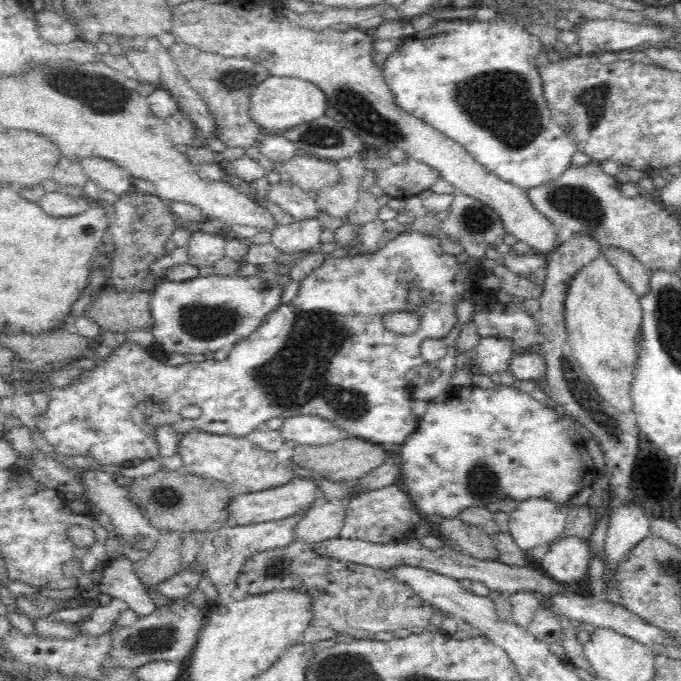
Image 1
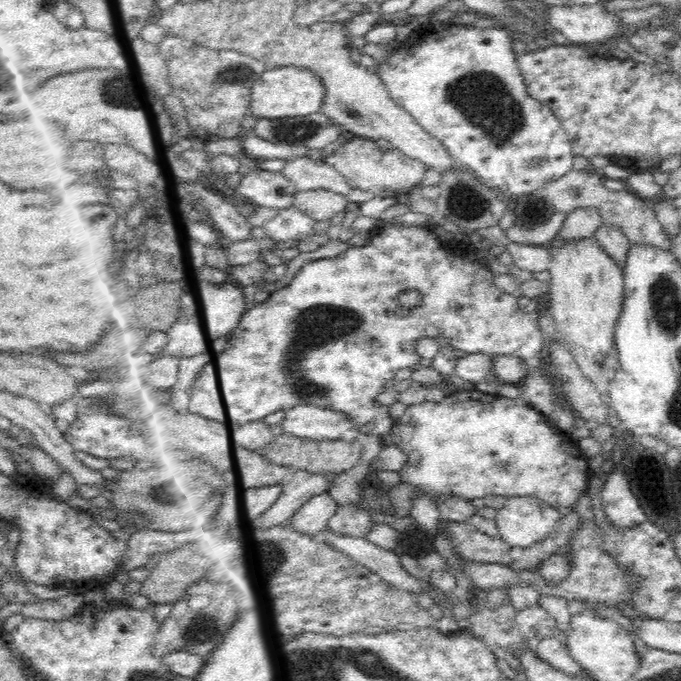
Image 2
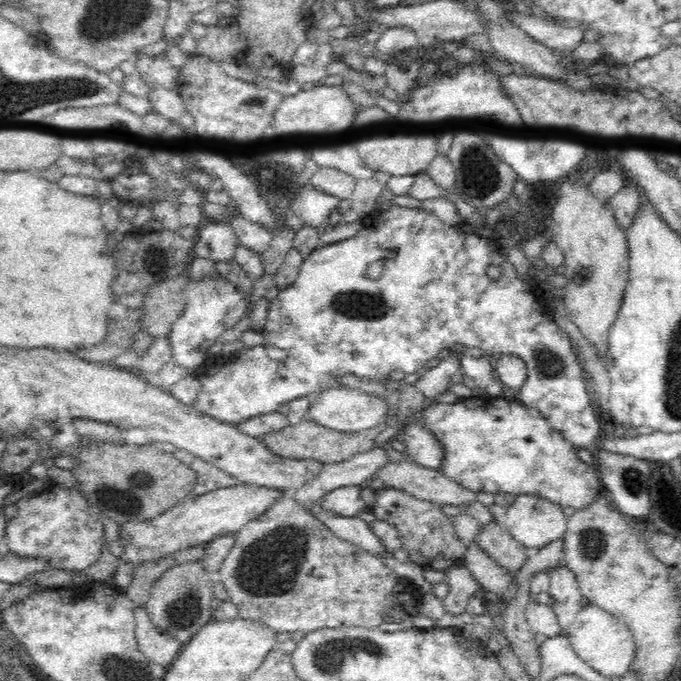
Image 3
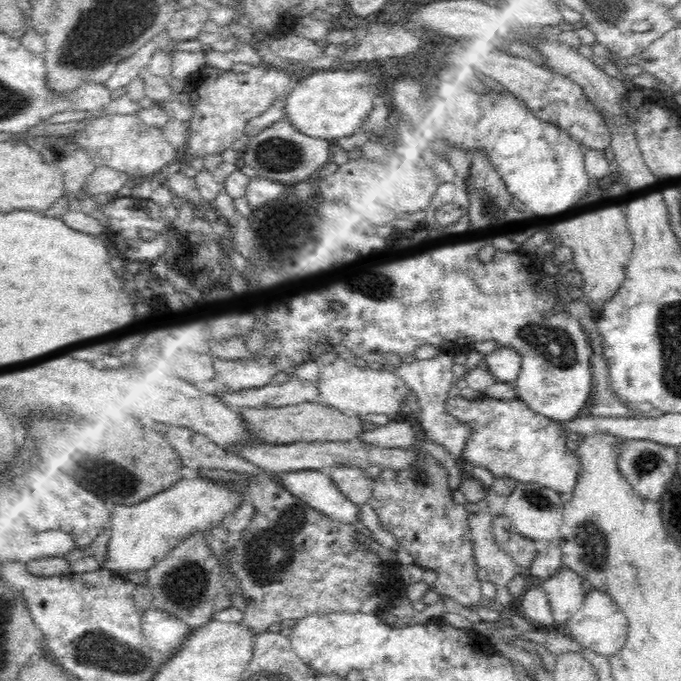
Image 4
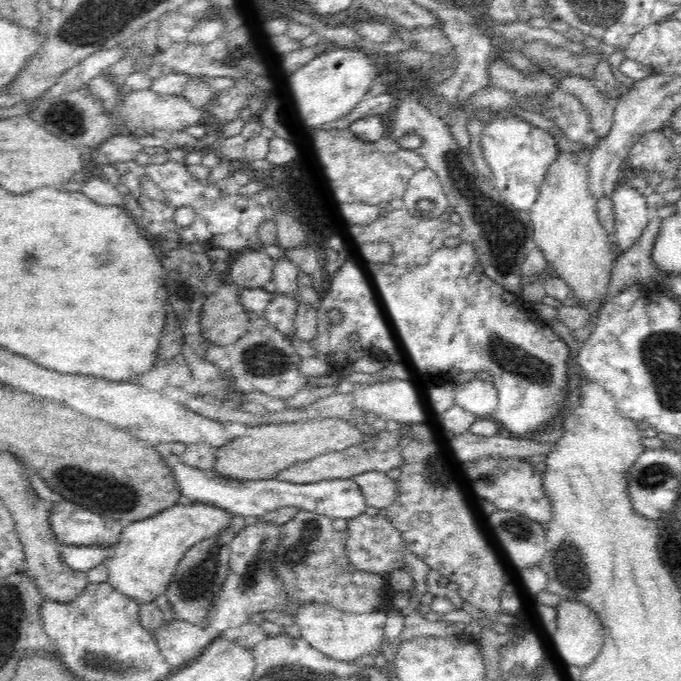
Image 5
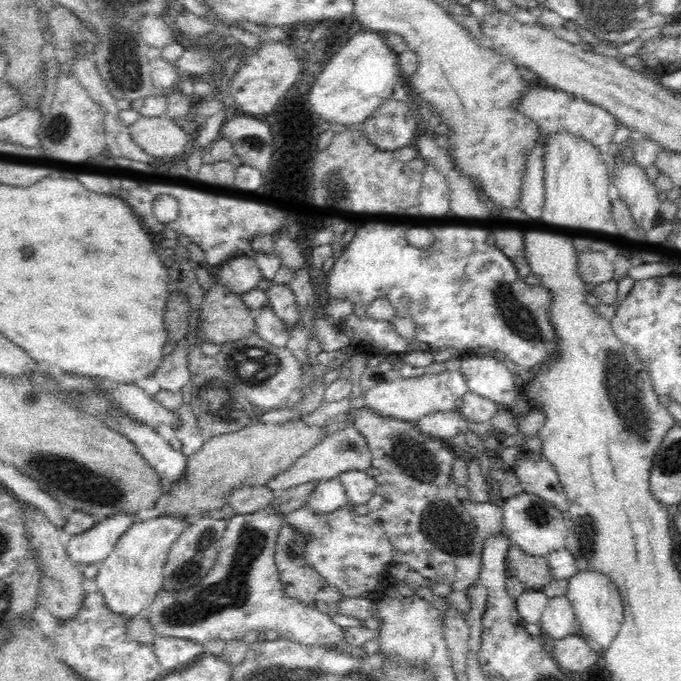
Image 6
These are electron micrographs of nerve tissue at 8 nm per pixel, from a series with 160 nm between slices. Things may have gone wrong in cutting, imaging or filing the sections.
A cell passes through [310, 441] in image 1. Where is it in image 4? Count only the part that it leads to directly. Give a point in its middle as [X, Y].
[344, 387]

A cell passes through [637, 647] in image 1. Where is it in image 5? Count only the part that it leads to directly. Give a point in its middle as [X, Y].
[579, 641]

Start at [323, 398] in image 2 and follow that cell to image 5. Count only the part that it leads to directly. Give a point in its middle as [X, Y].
[427, 313]

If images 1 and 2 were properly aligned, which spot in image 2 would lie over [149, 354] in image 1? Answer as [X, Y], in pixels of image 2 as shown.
[159, 345]

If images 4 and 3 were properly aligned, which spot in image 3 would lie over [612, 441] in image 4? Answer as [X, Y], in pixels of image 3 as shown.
[611, 455]

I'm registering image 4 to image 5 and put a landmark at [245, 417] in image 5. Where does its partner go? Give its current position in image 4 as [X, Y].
[228, 393]

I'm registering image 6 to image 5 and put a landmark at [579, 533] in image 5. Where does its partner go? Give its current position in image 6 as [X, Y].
[595, 519]

